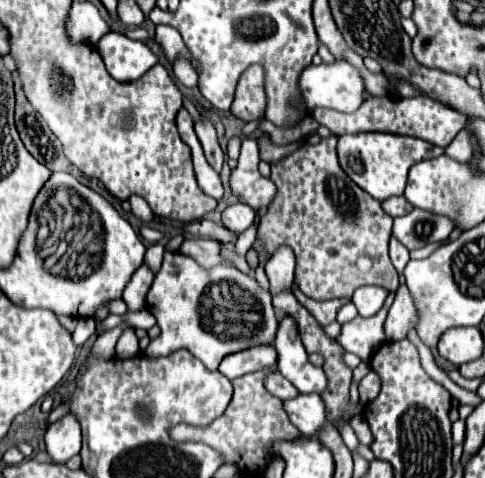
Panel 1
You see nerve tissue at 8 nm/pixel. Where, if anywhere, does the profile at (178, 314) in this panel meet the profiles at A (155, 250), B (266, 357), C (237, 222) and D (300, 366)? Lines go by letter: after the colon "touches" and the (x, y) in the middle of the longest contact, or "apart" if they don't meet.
A: touches (161, 263)
B: touches (242, 350)
C: apart
D: touches (276, 328)

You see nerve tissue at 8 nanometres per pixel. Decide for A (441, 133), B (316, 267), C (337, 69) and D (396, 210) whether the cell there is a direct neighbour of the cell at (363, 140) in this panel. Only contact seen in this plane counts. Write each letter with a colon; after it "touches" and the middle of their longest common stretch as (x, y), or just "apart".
A: touches (395, 134)
B: touches (349, 177)
C: apart
D: touches (391, 197)

